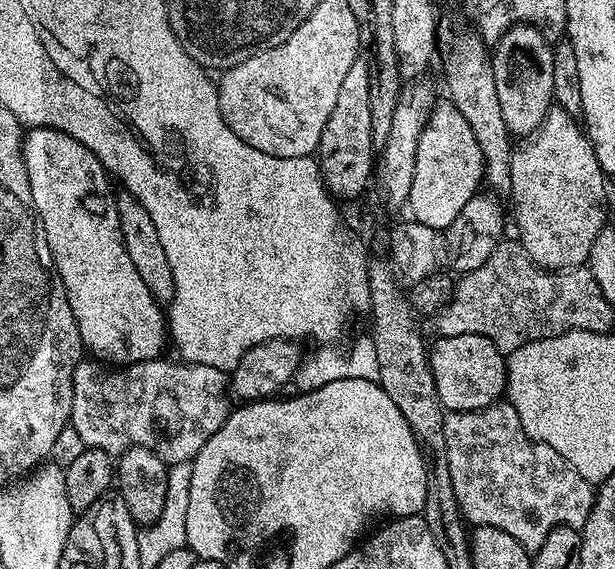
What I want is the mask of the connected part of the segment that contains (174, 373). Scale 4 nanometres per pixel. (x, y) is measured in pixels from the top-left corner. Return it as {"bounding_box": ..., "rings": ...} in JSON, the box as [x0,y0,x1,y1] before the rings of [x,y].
{"bounding_box":[70,356,229,463],"rings":[[[160,356],[158,358],[154,358],[149,362],[133,362],[130,363],[122,369],[119,368],[108,368],[104,363],[98,360],[81,360],[77,364],[77,368],[73,372],[73,408],[71,409],[71,420],[70,425],[77,432],[77,436],[81,438],[83,441],[84,447],[93,449],[93,450],[104,450],[107,454],[112,456],[119,456],[123,453],[123,451],[129,449],[131,446],[148,446],[152,445],[151,437],[155,434],[155,397],[158,394],[172,394],[175,397],[175,406],[179,409],[179,414],[183,417],[183,427],[180,428],[179,431],[176,432],[175,435],[172,436],[171,439],[167,442],[167,447],[162,448],[161,454],[163,458],[166,459],[168,463],[177,463],[177,462],[190,462],[192,459],[198,456],[198,453],[201,452],[202,446],[205,444],[207,440],[223,424],[225,424],[228,415],[229,415],[229,407],[227,408],[227,398],[229,399],[229,378],[226,373],[222,370],[218,370],[217,368],[209,368],[205,364],[197,364],[196,362],[184,362],[182,360],[174,360],[175,362],[166,362],[166,357]]]}

